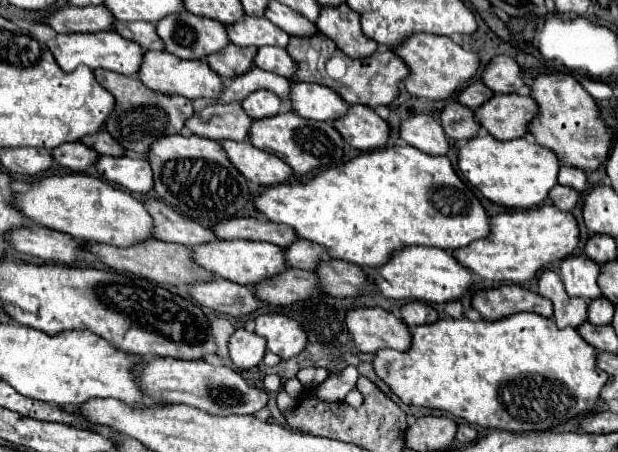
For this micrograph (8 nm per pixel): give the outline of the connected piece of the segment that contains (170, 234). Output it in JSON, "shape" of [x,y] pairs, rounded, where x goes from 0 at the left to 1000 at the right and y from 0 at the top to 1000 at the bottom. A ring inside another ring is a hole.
{"shape":[[[241,440],[241,445],[235,445],[235,458],[244,471],[244,480],[251,485],[251,529],[257,529],[257,533],[293,538],[303,546],[358,533],[345,515],[345,507],[328,502],[319,489],[280,467],[264,445]]]}

